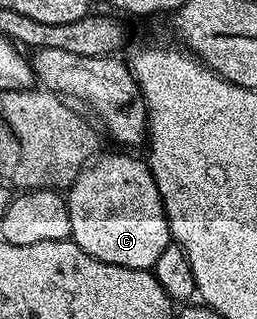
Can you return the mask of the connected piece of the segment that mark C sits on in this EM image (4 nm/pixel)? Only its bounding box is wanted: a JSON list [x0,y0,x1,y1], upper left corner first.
[66,154,171,270]

